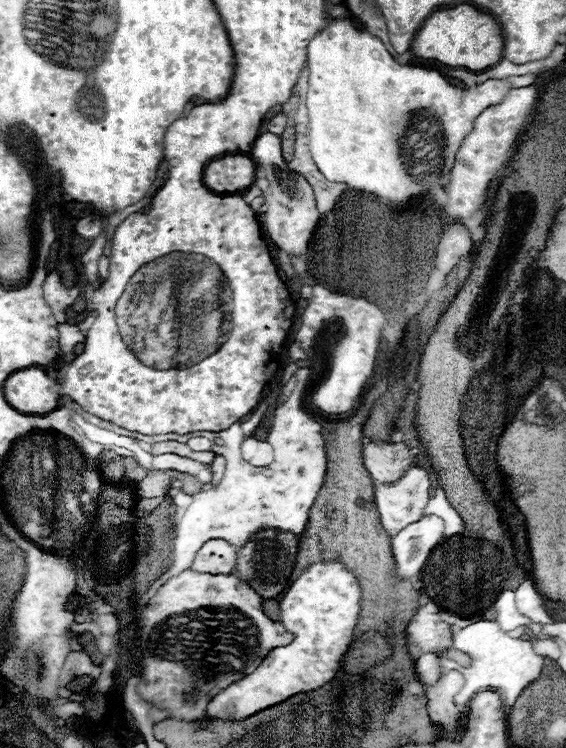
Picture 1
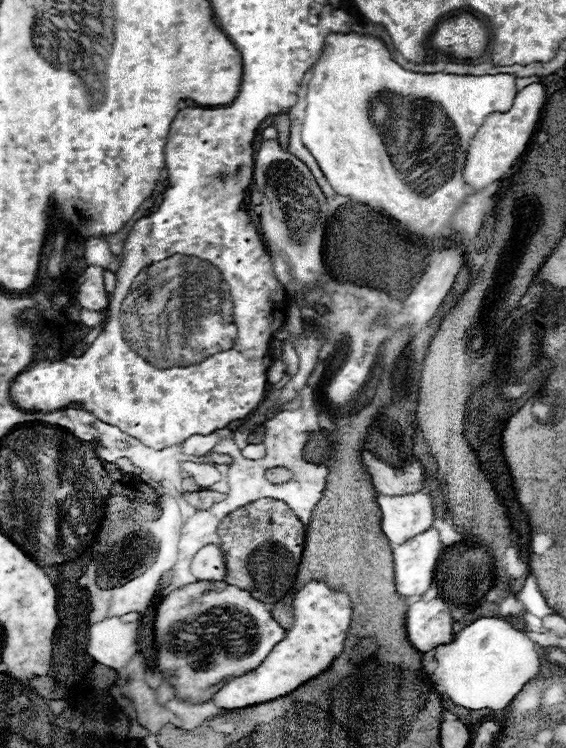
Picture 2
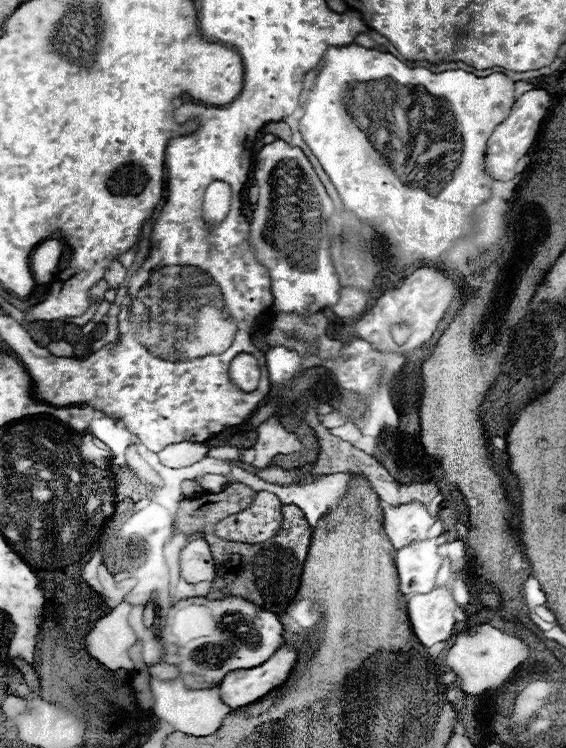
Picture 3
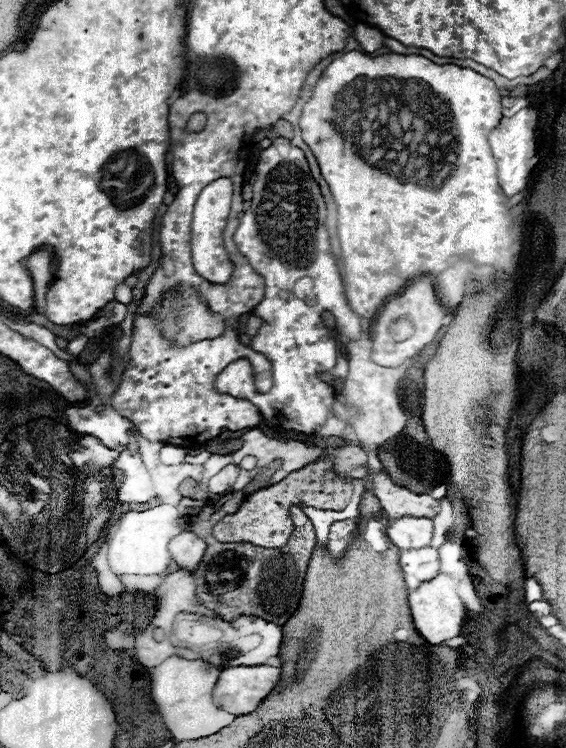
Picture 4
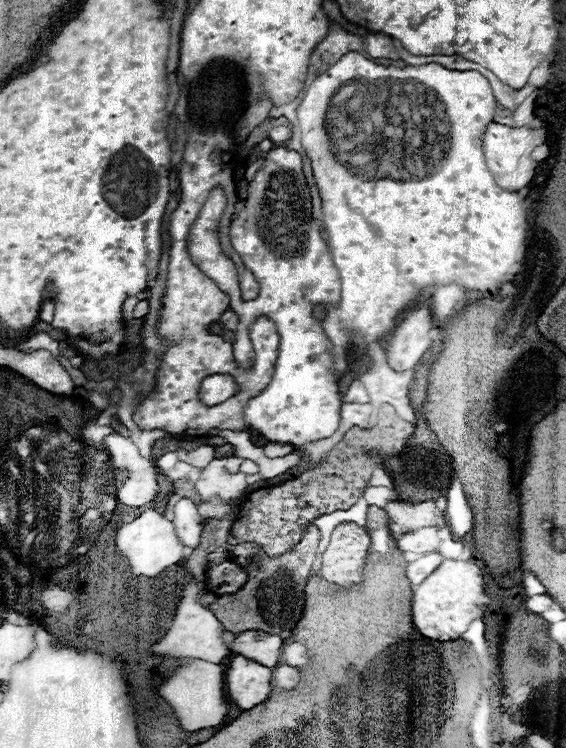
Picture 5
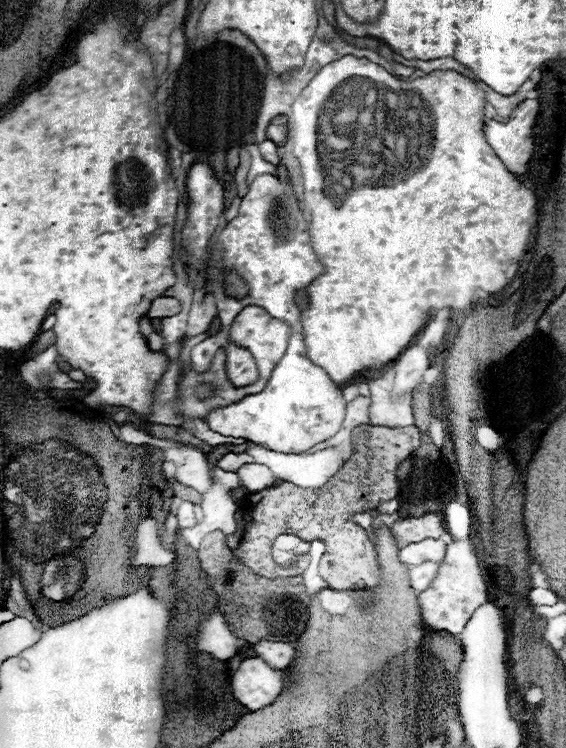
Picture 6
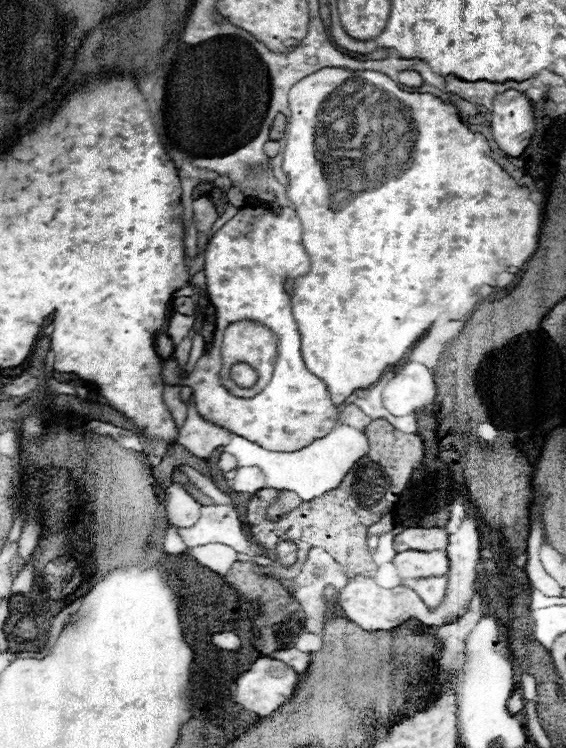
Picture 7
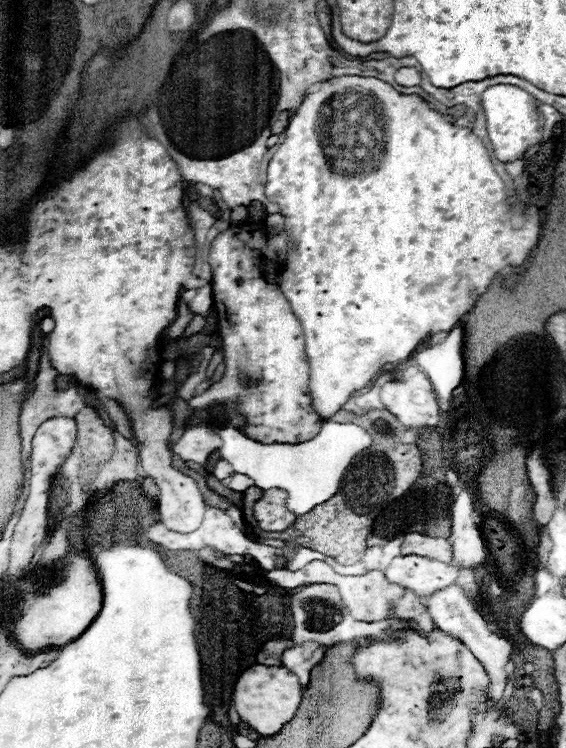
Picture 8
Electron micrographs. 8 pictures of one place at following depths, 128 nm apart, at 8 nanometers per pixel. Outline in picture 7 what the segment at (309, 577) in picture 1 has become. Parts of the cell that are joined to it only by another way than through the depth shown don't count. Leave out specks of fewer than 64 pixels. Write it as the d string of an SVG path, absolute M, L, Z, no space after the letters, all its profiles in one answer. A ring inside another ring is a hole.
M258 658L250 666L250 670L246 670L244 674L238 676L238 680L236 680L236 702L248 712L254 712L260 718L268 718L280 706L290 702L290 698L296 690L296 684L298 684L298 674L290 666L286 666L280 660L272 660L272 658Z

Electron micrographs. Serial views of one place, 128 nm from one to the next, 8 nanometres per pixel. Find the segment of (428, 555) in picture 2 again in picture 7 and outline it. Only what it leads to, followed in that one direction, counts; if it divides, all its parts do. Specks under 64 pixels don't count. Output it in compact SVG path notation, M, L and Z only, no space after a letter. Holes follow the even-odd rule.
M428 578L428 580L418 580L414 584L414 590L418 592L418 596L428 604L430 610L436 610L438 604L444 598L444 590L446 590L446 578Z

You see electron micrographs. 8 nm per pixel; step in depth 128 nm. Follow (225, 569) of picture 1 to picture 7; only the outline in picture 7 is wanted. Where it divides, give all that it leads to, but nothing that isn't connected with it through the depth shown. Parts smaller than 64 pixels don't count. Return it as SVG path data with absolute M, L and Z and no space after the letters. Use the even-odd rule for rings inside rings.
M172 482L172 486L168 486L164 504L166 504L166 518L172 526L188 528L188 526L196 524L198 518L200 518L202 506L178 482Z

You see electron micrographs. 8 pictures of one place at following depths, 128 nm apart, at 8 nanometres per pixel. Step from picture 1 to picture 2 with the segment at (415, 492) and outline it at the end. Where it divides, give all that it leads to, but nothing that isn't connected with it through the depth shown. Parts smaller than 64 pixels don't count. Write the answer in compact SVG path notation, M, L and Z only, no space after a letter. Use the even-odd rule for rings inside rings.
M426 490L408 496L378 496L378 506L382 510L382 532L392 546L426 532L434 522L434 504Z

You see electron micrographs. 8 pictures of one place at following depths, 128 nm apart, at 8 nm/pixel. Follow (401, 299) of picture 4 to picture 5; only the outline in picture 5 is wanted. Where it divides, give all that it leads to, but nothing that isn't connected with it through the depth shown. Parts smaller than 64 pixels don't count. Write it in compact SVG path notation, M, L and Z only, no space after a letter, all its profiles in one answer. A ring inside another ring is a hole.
M416 306L416 310L406 312L400 326L388 340L386 346L388 364L398 372L416 368L426 350L432 346L430 330L432 330L432 316L428 308Z

